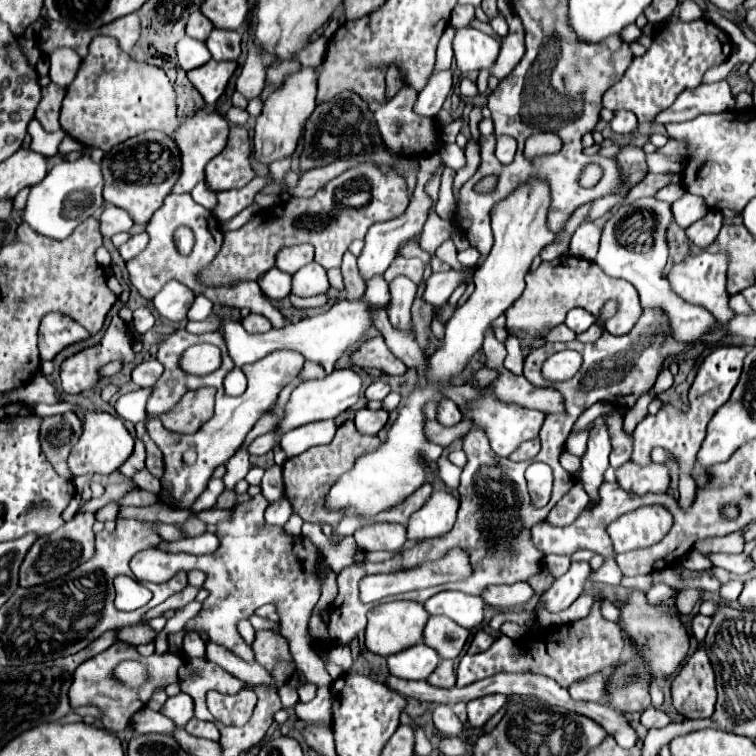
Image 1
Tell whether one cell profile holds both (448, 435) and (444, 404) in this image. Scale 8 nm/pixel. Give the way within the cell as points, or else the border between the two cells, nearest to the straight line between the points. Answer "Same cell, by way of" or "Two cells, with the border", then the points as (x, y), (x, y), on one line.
Two cells, with the border (437, 419), (438, 422), (442, 424), (444, 427), (452, 427), (459, 423), (463, 414)

